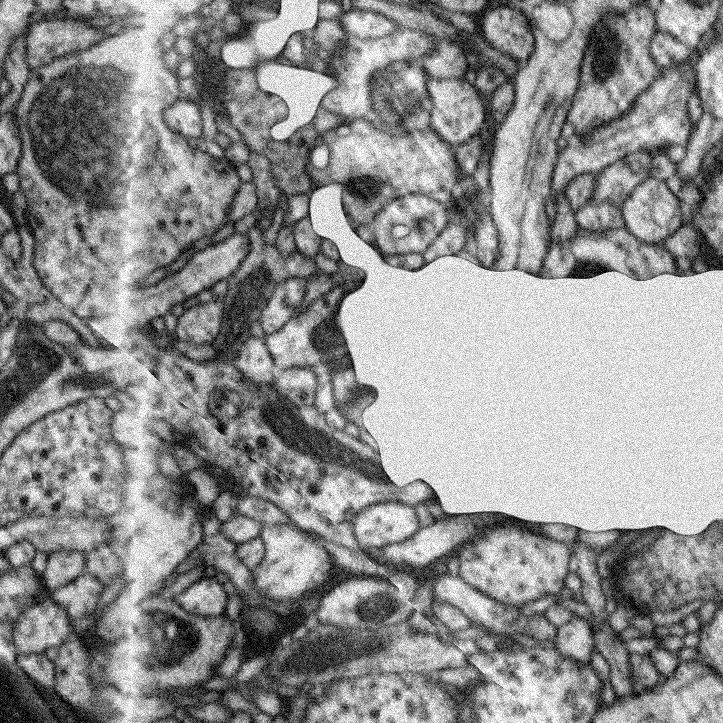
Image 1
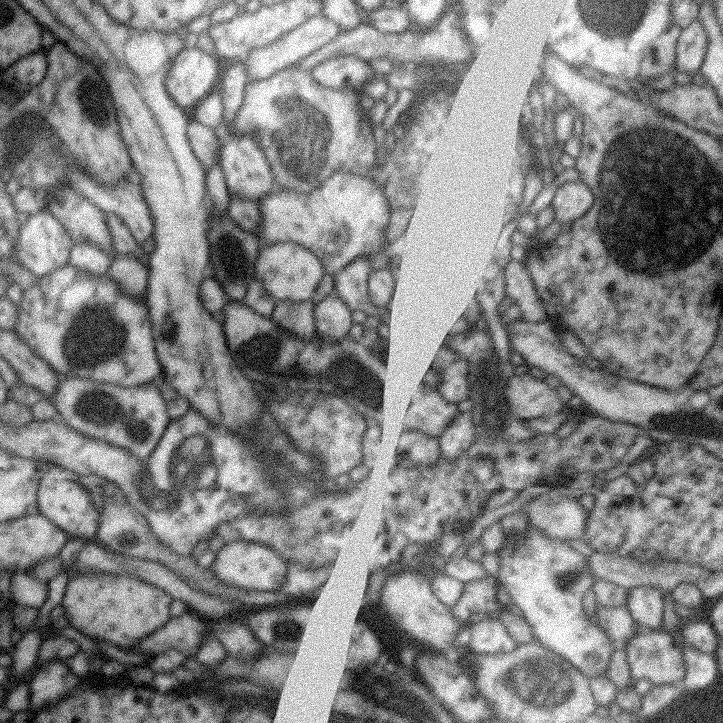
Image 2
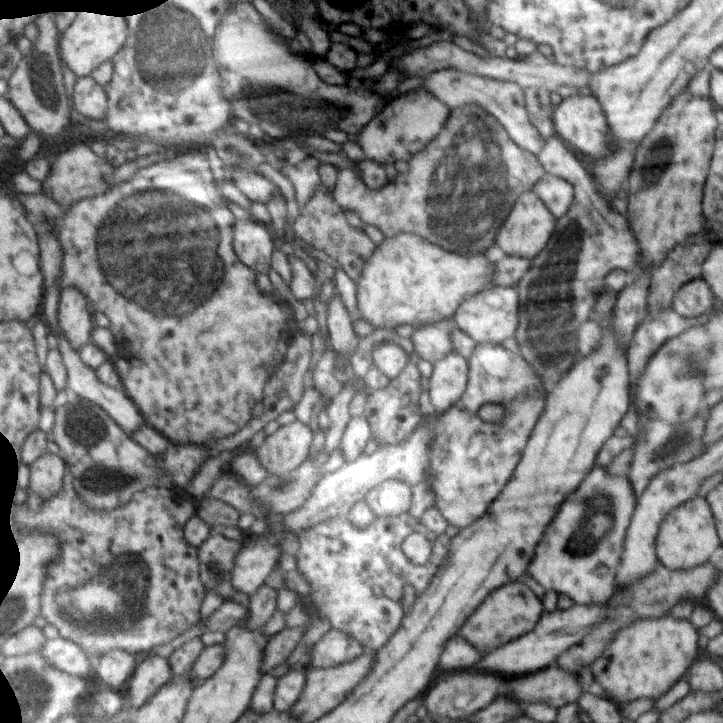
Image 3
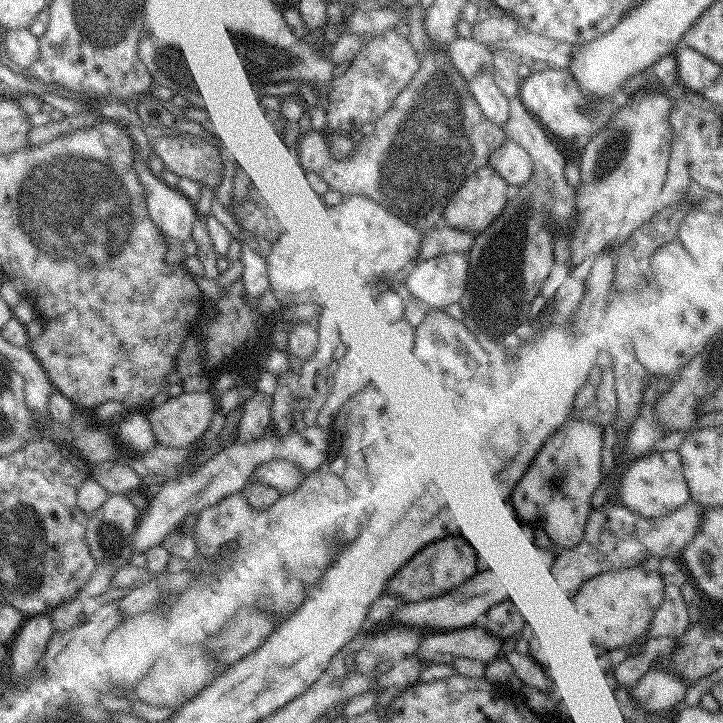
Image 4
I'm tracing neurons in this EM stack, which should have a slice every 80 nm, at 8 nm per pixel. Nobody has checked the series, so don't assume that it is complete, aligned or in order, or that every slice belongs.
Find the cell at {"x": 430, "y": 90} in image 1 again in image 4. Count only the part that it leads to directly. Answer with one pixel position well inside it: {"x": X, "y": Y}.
{"x": 482, "y": 199}

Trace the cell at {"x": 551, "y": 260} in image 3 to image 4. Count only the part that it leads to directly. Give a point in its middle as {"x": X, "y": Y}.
{"x": 510, "y": 261}

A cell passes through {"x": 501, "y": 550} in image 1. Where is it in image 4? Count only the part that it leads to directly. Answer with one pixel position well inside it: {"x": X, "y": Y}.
{"x": 615, "y": 609}

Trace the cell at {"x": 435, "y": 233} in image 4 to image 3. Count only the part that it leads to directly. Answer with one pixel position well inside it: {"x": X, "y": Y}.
{"x": 509, "y": 270}

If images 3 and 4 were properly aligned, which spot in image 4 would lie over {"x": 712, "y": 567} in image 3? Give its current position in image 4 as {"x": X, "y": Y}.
{"x": 680, "y": 519}

